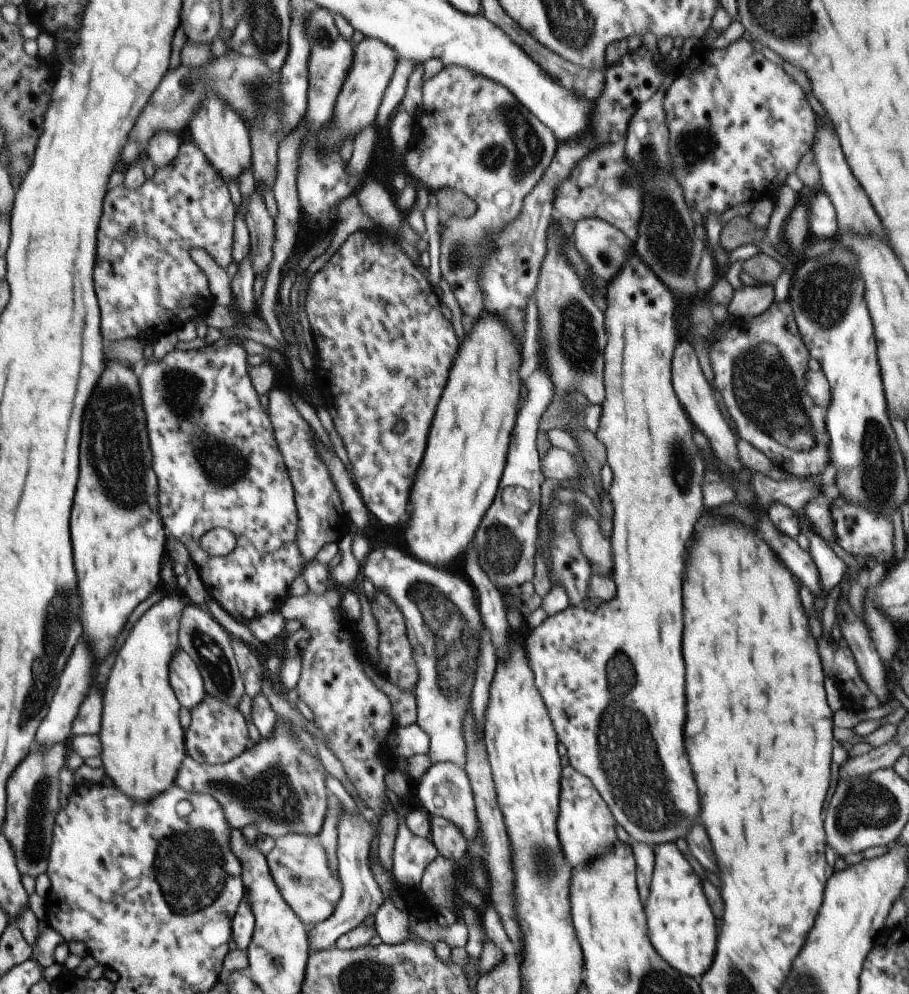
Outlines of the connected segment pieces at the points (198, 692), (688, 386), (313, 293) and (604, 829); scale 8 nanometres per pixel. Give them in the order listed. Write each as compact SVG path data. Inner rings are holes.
M175 649L168 660L168 681L178 703L191 710L204 699L205 689L195 663L183 650Z
M679 340L675 345L672 358L671 384L673 384L673 390L675 390L677 398L679 398L679 402L683 404L683 410L687 412L689 420L693 422L693 426L699 432L703 432L703 436L707 438L707 442L713 448L713 452L717 454L717 458L723 460L731 470L737 470L739 468L739 460L737 460L737 450L735 450L735 438L733 438L731 430L729 430L727 422L723 420L723 416L719 412L719 406L715 404L715 400L711 396L711 388L709 388L709 384L703 378L703 372L699 368L699 362L693 347L687 340Z
M379 226L368 230L358 230L351 233L351 236L347 236L347 240L344 240L323 266L309 275L308 287L304 296L303 306L310 324L310 334L316 355L315 384L321 390L321 400L344 444L348 460L351 463L351 472L353 472L352 482L360 494L362 503L368 508L368 512L379 520L381 526L389 526L389 528L395 526L399 522L399 518L405 514L405 506L409 500L409 488L413 484L415 470L417 470L417 466L421 462L421 454L425 450L429 422L431 422L433 410L437 406L437 400L441 396L441 390L445 386L447 372L449 372L449 366L453 362L455 348L457 348L457 342L455 342L457 338L453 333L453 327L451 327L450 321L441 315L439 305L440 301L434 293L433 286L411 262L411 259L395 244L395 240L389 238L387 232Z
M568 764L560 770L559 814L557 814L557 840L565 860L571 866L583 866L598 857L615 841L615 819L603 802L594 784Z

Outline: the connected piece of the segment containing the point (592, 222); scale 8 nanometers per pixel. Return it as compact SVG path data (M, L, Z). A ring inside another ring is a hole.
M581 219L574 223L571 241L579 256L586 262L588 270L609 282L622 267L626 256L633 251L633 241L620 230L599 219Z

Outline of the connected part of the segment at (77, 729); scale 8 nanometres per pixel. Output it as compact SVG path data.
M95 686L93 688L90 687L70 726L71 737L98 734L102 713L101 698L101 691L97 692Z

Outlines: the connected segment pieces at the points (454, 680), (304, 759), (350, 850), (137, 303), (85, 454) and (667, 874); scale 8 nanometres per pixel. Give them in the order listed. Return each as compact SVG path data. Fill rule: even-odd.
M401 545L371 547L365 560L360 564L360 572L368 578L374 588L381 590L395 603L404 618L408 641L412 648L412 657L418 670L418 681L413 690L416 704L415 724L427 734L429 762L451 763L464 770L466 763L465 745L460 724L469 704L470 692L476 669L476 652L481 620L478 606L473 598L472 585L467 579L461 579L451 570L438 570L410 556Z
M276 721L270 737L261 737L258 742L247 746L238 757L232 758L226 763L216 765L200 763L185 754L174 784L185 792L208 794L214 798L221 807L224 819L229 826L241 830L246 826L253 825L257 838L269 837L275 840L289 833L317 835L325 818L326 798L329 796L325 786L327 774L317 759L313 737L299 727L292 727L289 723Z
M342 810L342 815L336 826L336 861L337 876L341 885L340 899L334 911L321 922L318 922L307 936L309 953L322 951L334 946L334 942L346 932L361 924L365 918L374 916L385 895L379 885L373 880L368 866L369 843L373 838L373 826L369 826L359 814L348 817Z
M191 140L187 143L181 141L175 158L163 169L154 170L151 178L144 180L137 190L125 190L123 186L109 190L97 226L93 268L93 288L101 312L101 336L109 340L136 338L147 341L149 334L155 332L155 318L165 320L165 316L169 316L175 322L177 318L199 320L203 317L212 305L212 299L207 277L193 262L191 250L203 250L217 266L225 269L232 261L235 217L226 184Z
M109 360L97 380L97 388L87 400L81 442L79 442L79 480L73 498L69 530L73 544L73 564L81 598L81 626L91 640L97 662L103 660L131 610L143 602L159 584L163 565L163 524L157 514L157 482L151 470L151 454L145 436L145 418L140 401L138 375L121 361Z
M674 843L652 847L654 863L648 897L643 905L648 937L656 953L681 974L697 978L709 968L715 952L715 918L683 853Z

